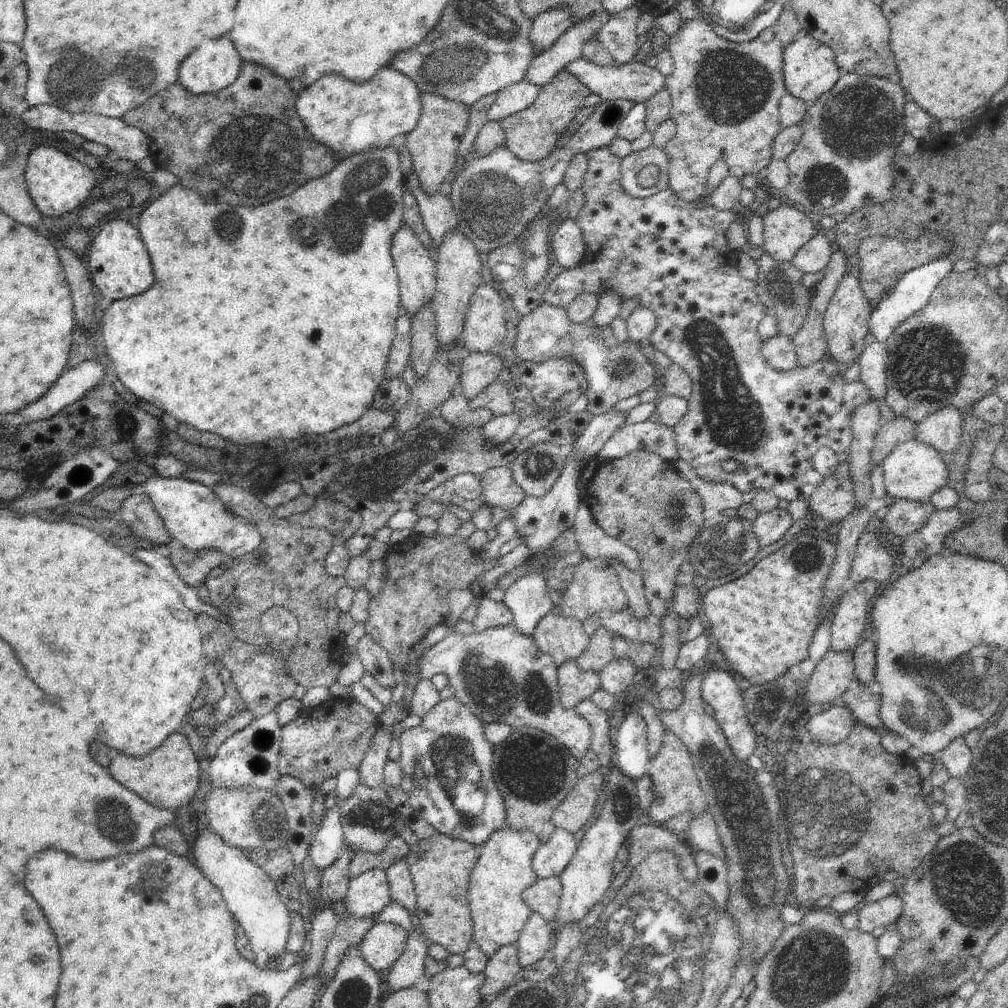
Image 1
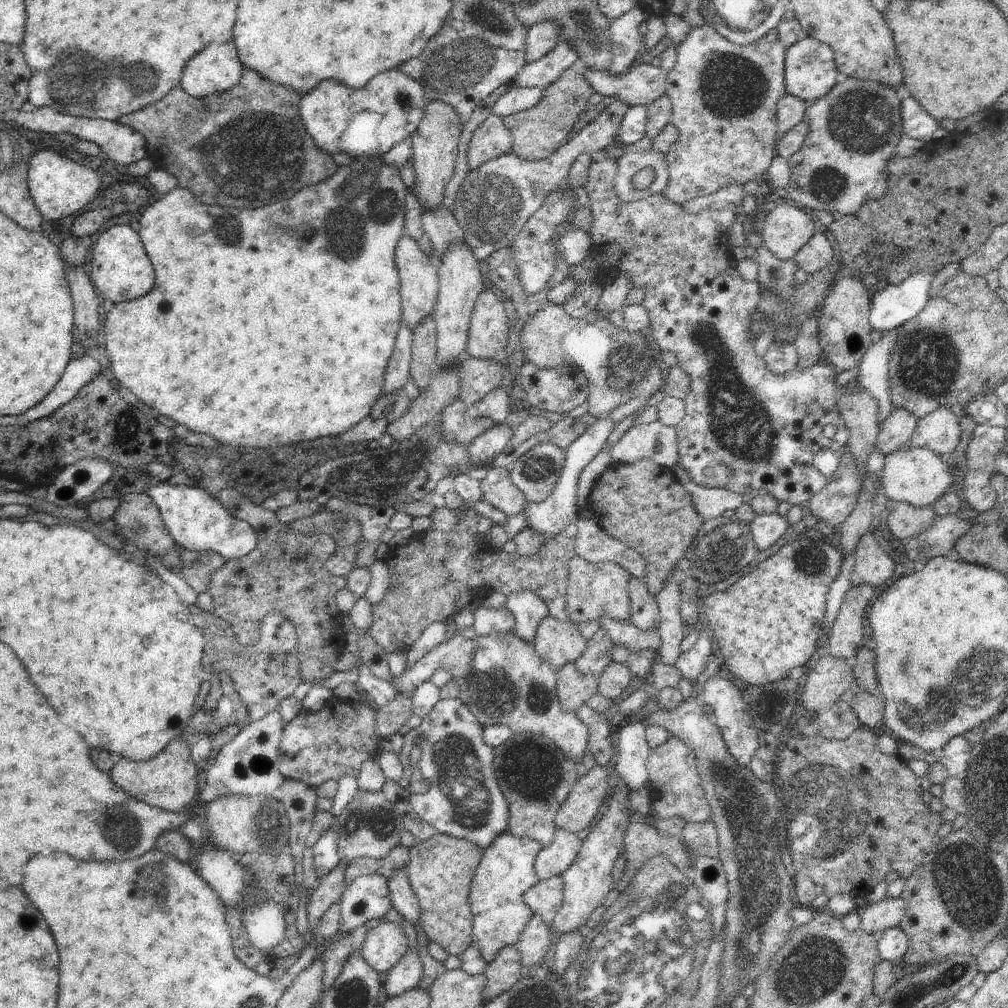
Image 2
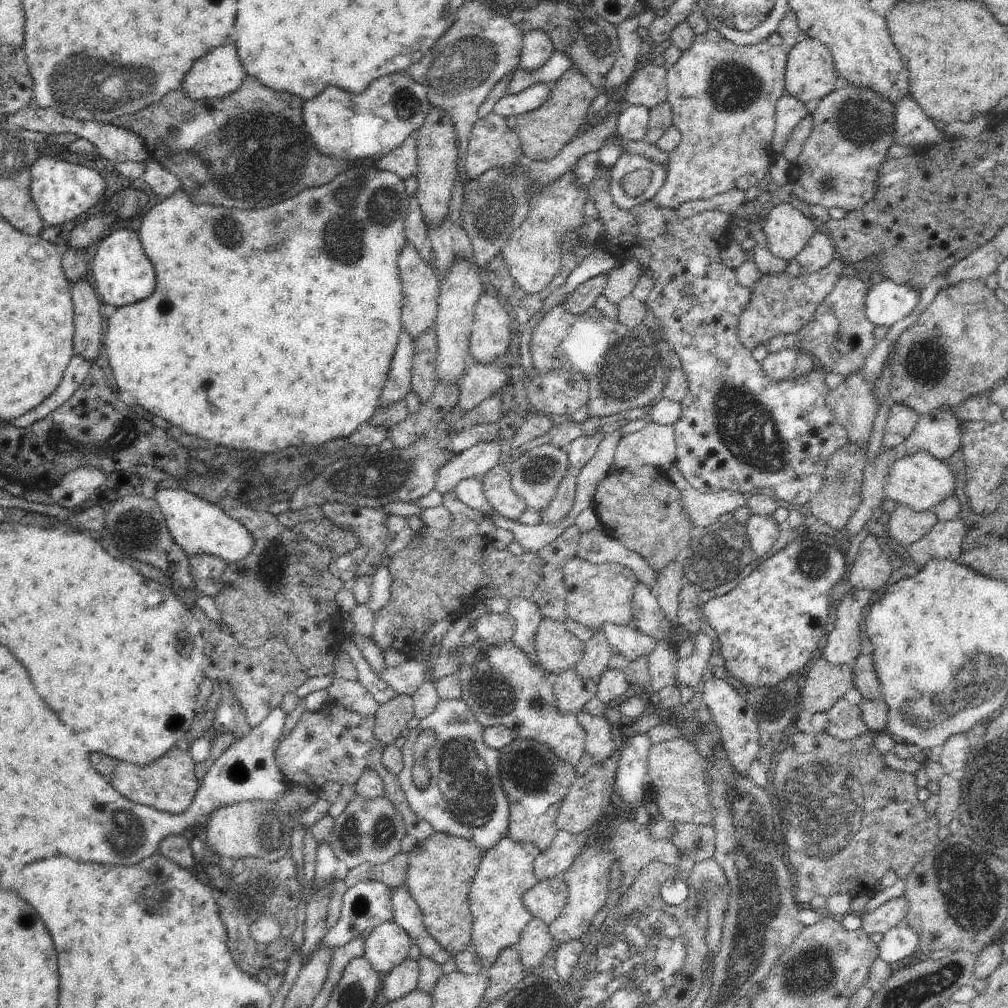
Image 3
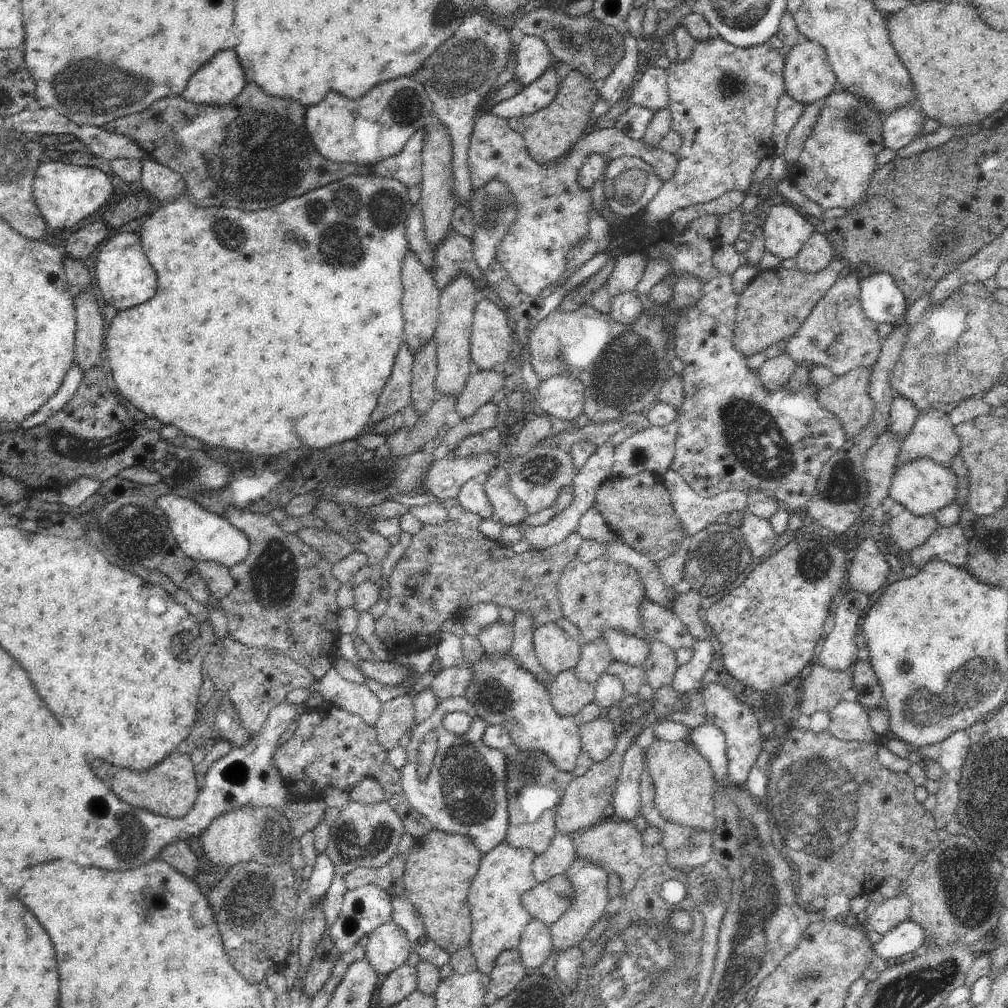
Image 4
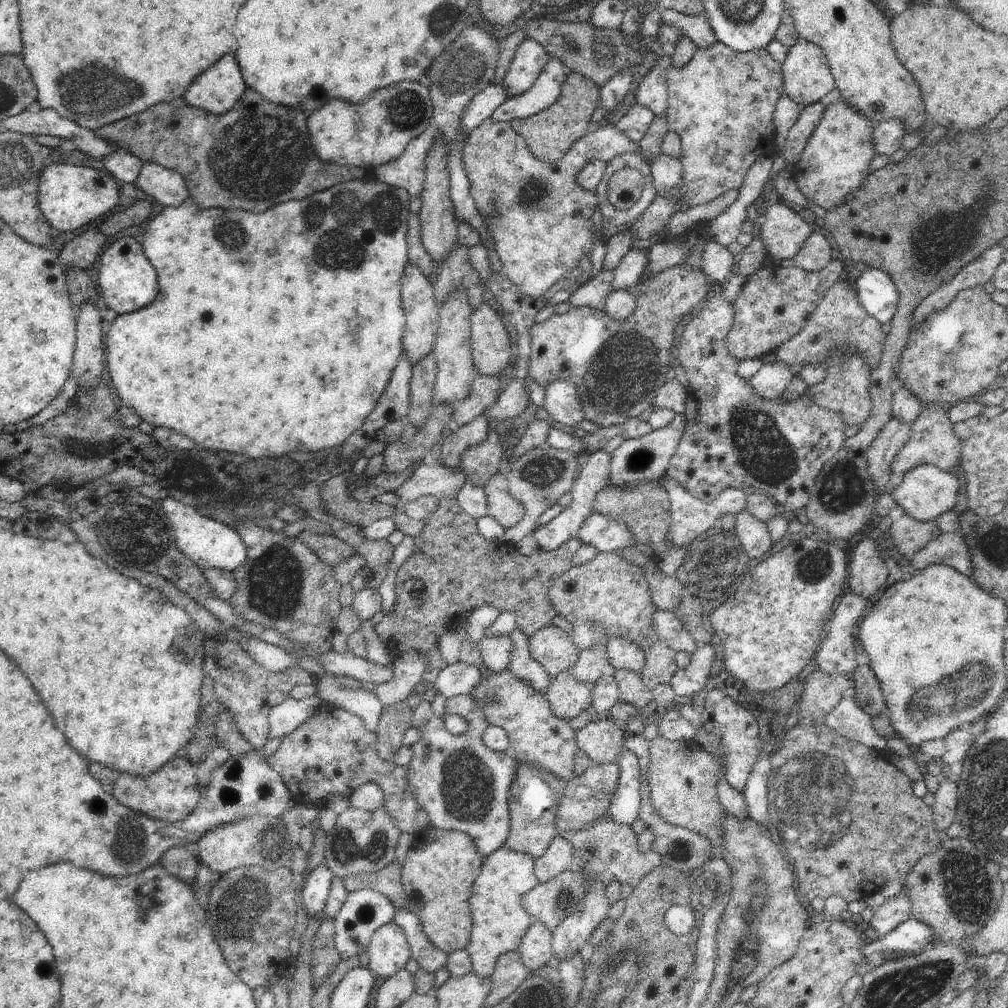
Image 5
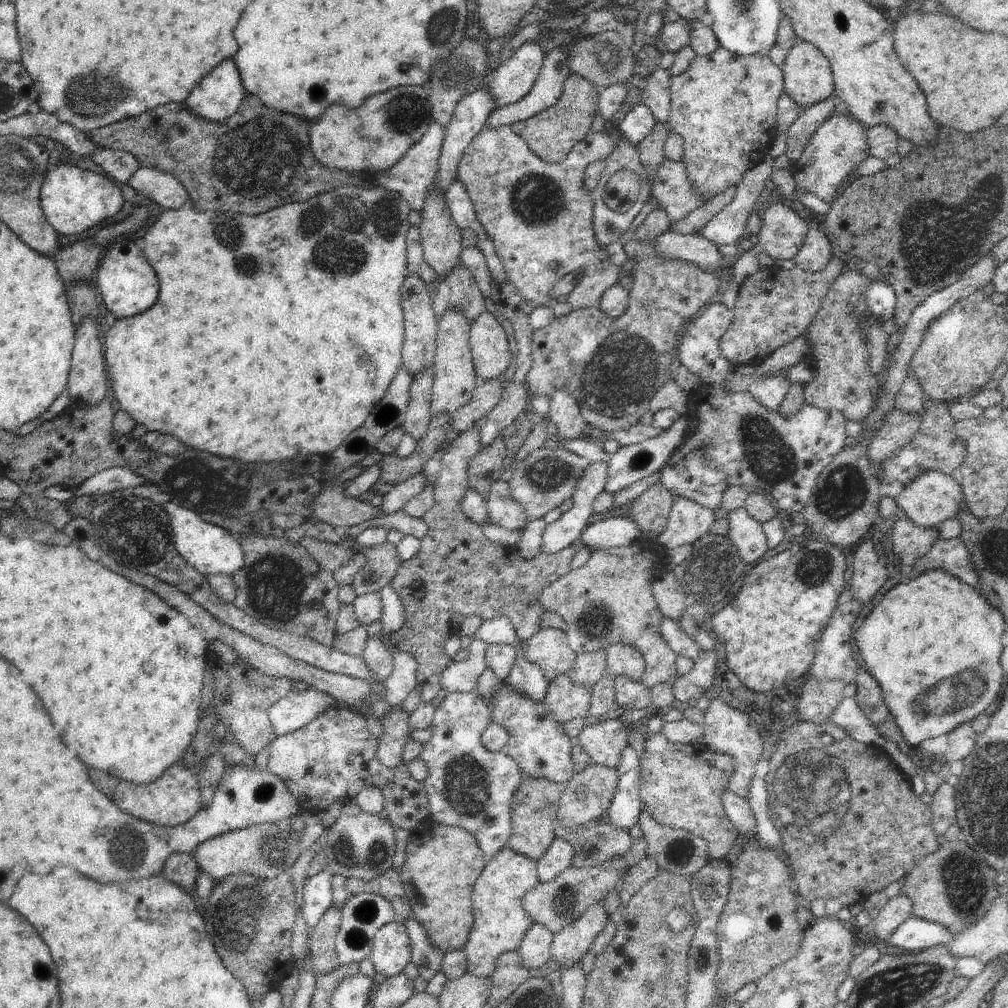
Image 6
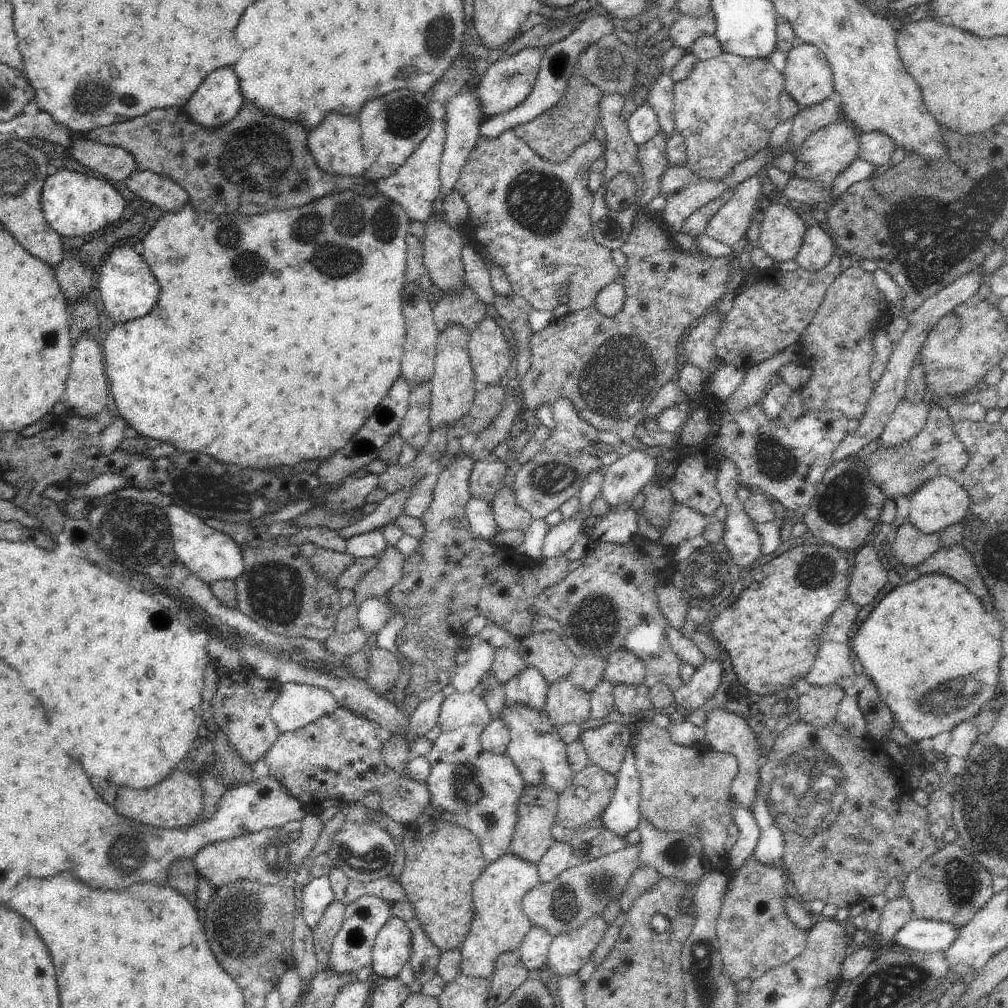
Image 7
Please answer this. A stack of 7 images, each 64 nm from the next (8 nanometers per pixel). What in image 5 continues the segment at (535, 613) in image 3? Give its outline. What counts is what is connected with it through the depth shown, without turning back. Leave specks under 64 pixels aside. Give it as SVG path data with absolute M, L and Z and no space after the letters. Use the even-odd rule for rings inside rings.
M516 629L509 638L513 641L513 650L511 653L511 664L508 668L519 679L529 681L530 685L537 689L538 692L545 695L553 680L545 672L542 664L532 659L529 646L530 637Z

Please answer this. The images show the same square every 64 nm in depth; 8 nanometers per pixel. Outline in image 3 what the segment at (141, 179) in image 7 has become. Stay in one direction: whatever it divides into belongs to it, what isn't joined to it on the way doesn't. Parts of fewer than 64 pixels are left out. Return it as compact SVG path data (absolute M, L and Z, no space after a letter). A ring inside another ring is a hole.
M150 156L144 160L144 174L142 180L146 182L149 193L156 194L162 199L167 199L182 189L182 184L176 174L166 170L159 162Z

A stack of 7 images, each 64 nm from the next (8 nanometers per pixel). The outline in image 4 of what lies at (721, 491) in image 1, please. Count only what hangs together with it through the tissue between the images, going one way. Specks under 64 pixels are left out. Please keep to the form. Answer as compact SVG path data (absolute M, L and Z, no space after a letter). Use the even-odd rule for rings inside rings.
M668 469L668 472L662 477L662 486L665 486L666 490L670 492L676 516L680 518L680 524L682 524L682 530L686 532L687 541L692 536L696 536L698 532L706 530L711 524L721 521L730 513L745 511L747 508L747 496L749 492L736 490L724 491L714 498L702 498L684 482L684 478L678 472L674 472L672 469Z

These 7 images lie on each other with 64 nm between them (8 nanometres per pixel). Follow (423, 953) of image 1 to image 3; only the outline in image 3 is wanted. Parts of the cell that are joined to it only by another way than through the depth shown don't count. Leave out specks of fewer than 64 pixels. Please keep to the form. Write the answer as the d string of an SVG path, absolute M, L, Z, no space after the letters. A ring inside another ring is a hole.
M406 957L406 960L394 968L390 974L387 974L381 983L380 989L387 1000L387 1004L404 998L416 989L418 976L420 976L418 961Z

